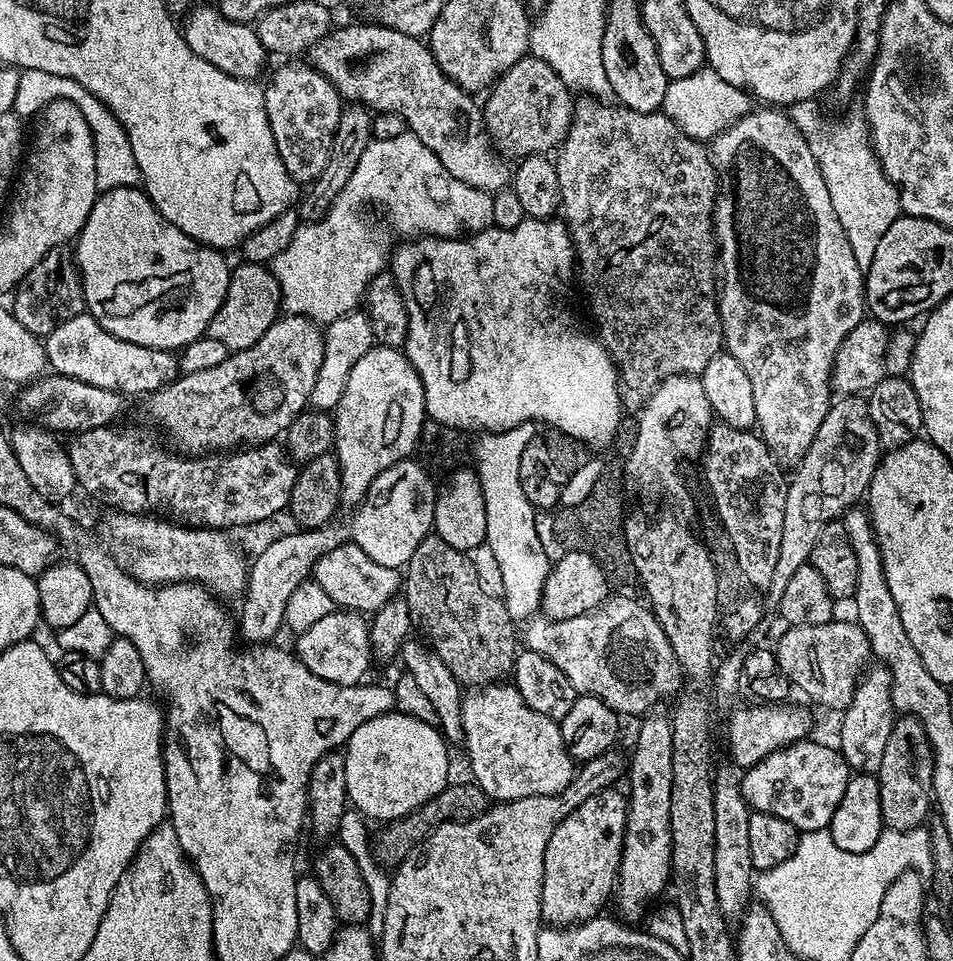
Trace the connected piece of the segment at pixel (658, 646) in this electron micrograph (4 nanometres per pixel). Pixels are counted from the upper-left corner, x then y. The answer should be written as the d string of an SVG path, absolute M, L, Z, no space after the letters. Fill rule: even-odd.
M609 595L603 604L586 614L578 614L578 618L552 620L546 615L537 614L523 625L522 644L527 651L550 658L550 662L554 662L554 666L558 666L558 670L562 670L562 674L570 678L570 686L574 686L577 694L593 696L606 702L606 706L610 706L624 718L643 717L655 709L652 707L663 696L675 697L681 691L680 662L674 652L674 646L670 646L670 638L666 638L651 607L644 602L639 604L628 596Z

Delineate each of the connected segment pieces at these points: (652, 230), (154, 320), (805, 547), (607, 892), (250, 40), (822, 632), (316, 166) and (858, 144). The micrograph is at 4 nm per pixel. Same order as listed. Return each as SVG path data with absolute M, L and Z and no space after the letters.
M600 98L580 99L575 101L572 110L570 130L554 156L562 216L568 225L568 232L572 235L572 245L576 247L579 275L581 272L596 287L596 296L600 299L600 304L594 305L592 312L596 315L597 326L600 327L598 338L603 342L605 350L612 355L616 371L620 374L623 407L636 414L663 380L670 376L699 376L706 370L710 358L717 356L724 348L724 331L718 303L718 245L712 222L718 177L716 168L712 165L709 149L701 141L687 136L663 111L639 112L617 106L615 103L606 104L610 102Z
M139 187L109 188L97 195L94 206L90 210L90 218L74 241L74 255L76 266L80 270L80 281L84 287L84 307L87 315L93 316L110 334L114 334L126 342L134 342L138 346L179 350L185 348L190 342L194 342L199 336L205 335L210 326L210 318L214 318L214 314L218 314L218 310L226 298L228 283L232 280L230 264L224 261L225 253L215 248L207 248L205 244L199 244L194 238L182 234L182 230L178 230L178 226L166 222L162 218L162 214L157 212L152 205L150 198Z
M863 395L840 396L828 405L826 418L822 418L822 426L818 426L818 434L814 442L810 442L810 450L795 465L794 474L788 480L786 494L786 510L783 511L782 543L779 544L778 562L775 563L774 578L766 593L774 600L771 609L779 609L782 593L798 566L809 563L812 559L814 545L818 543L818 534L826 530L828 524L837 523L849 508L859 505L865 499L868 487L873 478L873 472L880 463L882 445L878 438L877 428L870 418L867 399Z
M615 787L586 798L574 814L570 814L550 834L544 855L542 878L543 923L548 926L571 926L593 920L605 911L604 903L613 895L620 875L620 859L624 849L624 831L628 821L628 801Z
M208 4L202 5L201 8L193 7L183 17L183 20L184 37L190 50L194 50L194 54L198 54L198 58L206 58L206 62L210 62L210 66L218 66L218 70L222 70L222 74L230 74L234 78L256 80L260 78L260 75L262 75L261 77L265 75L264 63L270 60L270 54L262 46L252 24L234 22L221 14L219 7L212 5L211 8Z
M834 618L822 626L794 624L785 627L780 641L774 644L776 667L786 679L792 681L793 689L800 691L801 688L814 703L833 708L836 714L843 713L850 706L872 656L866 634L859 624L848 620Z
M284 62L280 69L267 77L268 84L263 85L266 102L266 118L270 118L270 134L274 134L274 142L278 146L278 154L286 166L286 170L301 185L308 186L326 166L332 151L330 142L334 142L334 130L338 130L342 97L340 91L328 81L316 68L307 62Z
M811 99L793 104L790 115L806 138L810 154L814 154L818 162L826 190L830 190L830 202L834 202L834 214L838 214L842 230L846 230L846 238L854 250L854 262L866 270L870 262L874 262L882 234L886 234L886 230L890 230L902 215L900 195L890 178L886 178L876 151L872 149L872 141L868 139L868 121L863 115L827 120L816 103Z

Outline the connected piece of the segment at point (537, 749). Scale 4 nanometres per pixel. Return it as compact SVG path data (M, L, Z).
M515 683L485 684L469 691L462 706L462 724L462 742L468 750L468 764L472 767L471 779L493 801L507 802L527 796L553 796L566 790L566 786L570 786L572 777L576 775L577 765L566 750L559 723L546 718L546 714L538 714L538 710L530 710L530 706L522 702L522 694L518 694Z

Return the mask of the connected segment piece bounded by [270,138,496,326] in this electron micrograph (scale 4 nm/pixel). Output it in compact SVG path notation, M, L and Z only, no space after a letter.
M415 138L399 140L373 140L368 145L366 154L358 158L350 182L338 194L330 210L318 221L301 223L297 228L290 246L278 254L270 265L274 278L278 278L280 303L283 311L290 316L305 316L321 326L332 324L348 312L357 311L363 301L368 284L386 268L386 252L378 237L372 233L368 220L360 211L373 200L388 211L392 224L404 238L421 236L442 236L460 238L465 234L481 232L493 223L492 215L496 212L493 193L483 192L480 188L462 182L442 166L442 162L422 142Z

